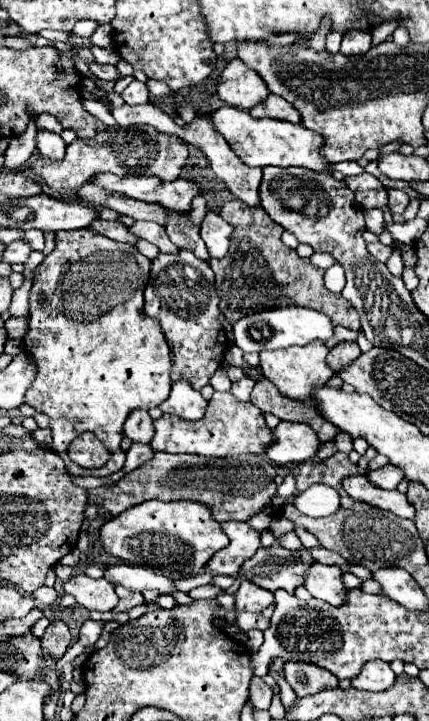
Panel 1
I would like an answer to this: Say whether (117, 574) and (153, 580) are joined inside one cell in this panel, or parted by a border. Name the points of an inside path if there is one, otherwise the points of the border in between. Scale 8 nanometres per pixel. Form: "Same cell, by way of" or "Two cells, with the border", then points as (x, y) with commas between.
Same cell, by way of (135, 578)

